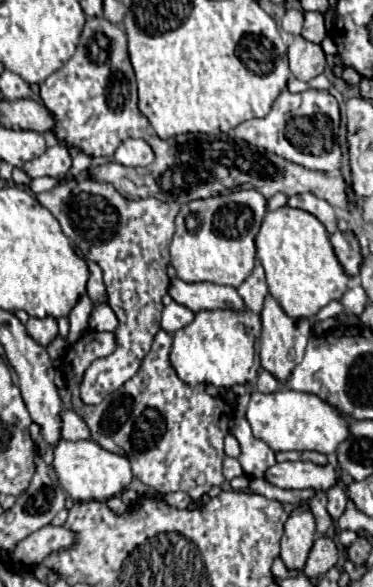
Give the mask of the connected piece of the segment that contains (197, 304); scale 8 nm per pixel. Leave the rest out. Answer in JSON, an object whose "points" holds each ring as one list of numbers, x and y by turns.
{"points":[[180,278,172,280,168,294,182,306,188,306,192,312,200,310,244,310,244,302,238,296,236,288,220,286,212,282,194,282,186,284]]}

